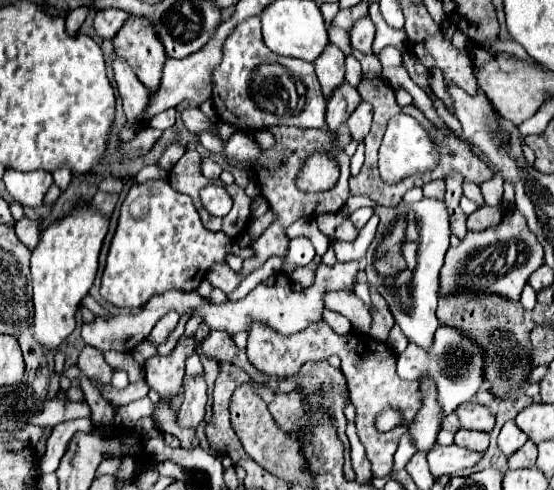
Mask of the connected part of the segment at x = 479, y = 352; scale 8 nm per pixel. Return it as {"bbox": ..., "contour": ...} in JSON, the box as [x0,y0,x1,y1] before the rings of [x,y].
{"bbox":[397,326,485,422],"contour":[[[439,326],[435,340],[431,344],[431,352],[409,342],[407,350],[397,358],[397,374],[403,380],[421,380],[431,374],[431,380],[437,388],[437,402],[441,406],[441,422],[445,416],[455,412],[461,404],[473,400],[483,384],[483,366],[485,366],[485,350],[467,338],[461,330],[451,326]]]}

